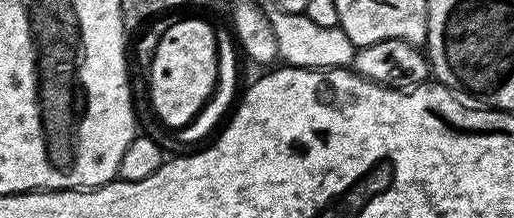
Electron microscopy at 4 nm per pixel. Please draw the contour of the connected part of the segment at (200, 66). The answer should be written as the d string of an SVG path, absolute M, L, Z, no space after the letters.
M186 17L183 21L174 21L162 33L158 46L154 49L154 58L150 61L150 101L154 104L154 113L174 131L189 124L205 107L213 95L218 82L218 38L216 29L198 17Z

